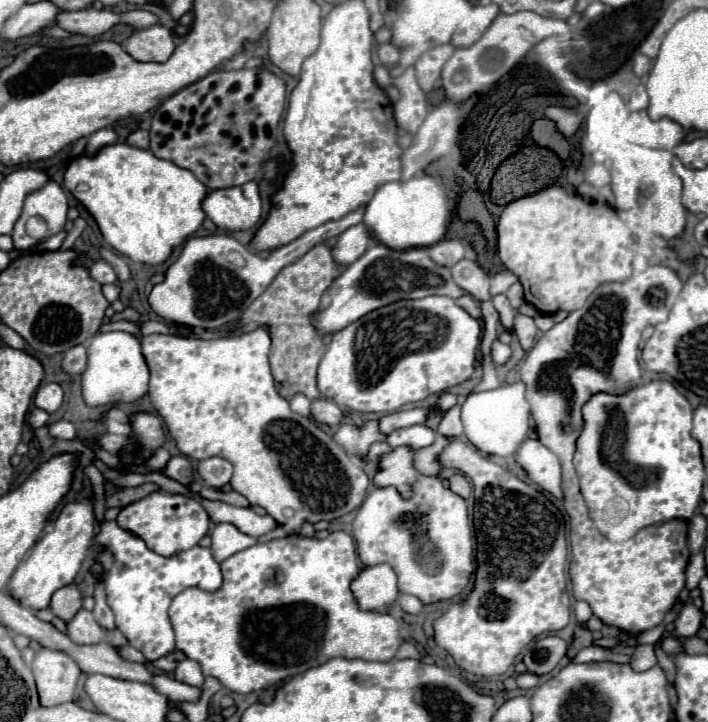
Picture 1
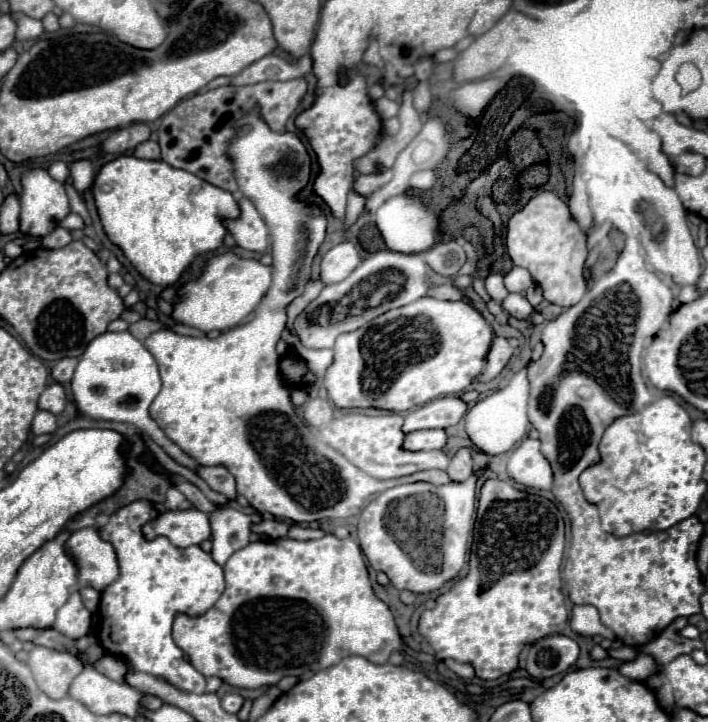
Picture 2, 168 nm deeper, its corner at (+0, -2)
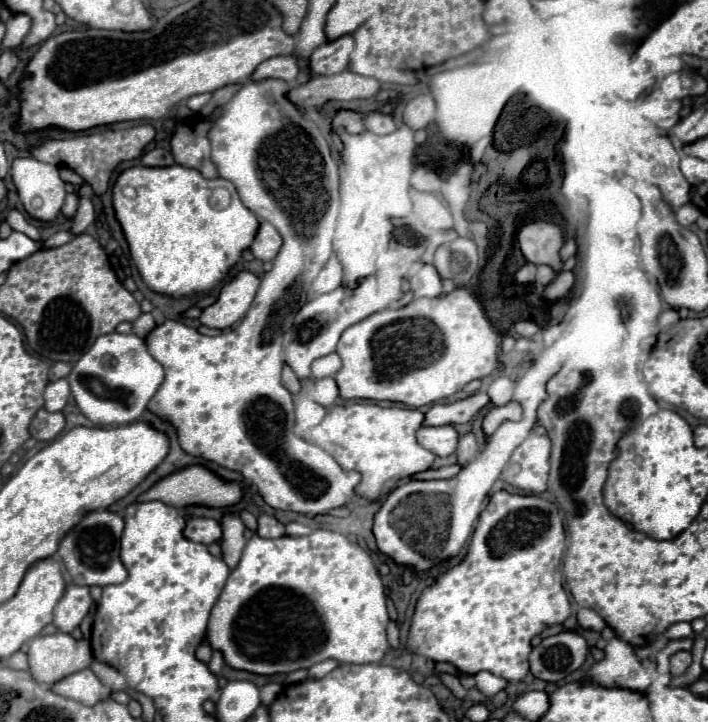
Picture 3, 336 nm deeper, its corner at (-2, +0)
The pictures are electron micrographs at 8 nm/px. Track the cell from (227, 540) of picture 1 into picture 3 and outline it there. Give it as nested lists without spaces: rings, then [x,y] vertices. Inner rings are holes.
[[[225,516],[223,518],[223,540],[221,540],[221,548],[223,548],[223,560],[225,564],[233,570],[239,564],[243,546],[245,546],[245,538],[243,538],[243,522],[237,516]]]

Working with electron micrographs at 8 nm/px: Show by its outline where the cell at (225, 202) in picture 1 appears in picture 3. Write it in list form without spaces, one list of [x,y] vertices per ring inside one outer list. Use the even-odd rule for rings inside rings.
[[[261,222],[259,232],[251,244],[251,252],[261,262],[269,262],[277,256],[281,244],[283,244],[283,238],[279,236],[279,232],[269,222]]]

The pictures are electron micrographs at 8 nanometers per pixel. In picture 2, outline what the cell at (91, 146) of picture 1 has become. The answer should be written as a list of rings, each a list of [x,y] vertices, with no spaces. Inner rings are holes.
[[[83,158],[83,160],[75,160],[71,166],[71,178],[73,178],[73,186],[77,188],[79,194],[83,194],[91,182],[93,182],[93,162]]]

